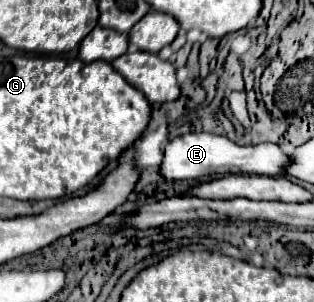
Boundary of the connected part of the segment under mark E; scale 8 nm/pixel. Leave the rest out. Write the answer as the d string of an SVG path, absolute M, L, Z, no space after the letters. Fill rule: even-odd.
M189 132L173 138L165 150L159 164L159 174L165 180L195 180L211 174L263 174L263 176L283 176L283 164L287 164L287 154L275 144L255 144L239 146L225 136L211 132Z

